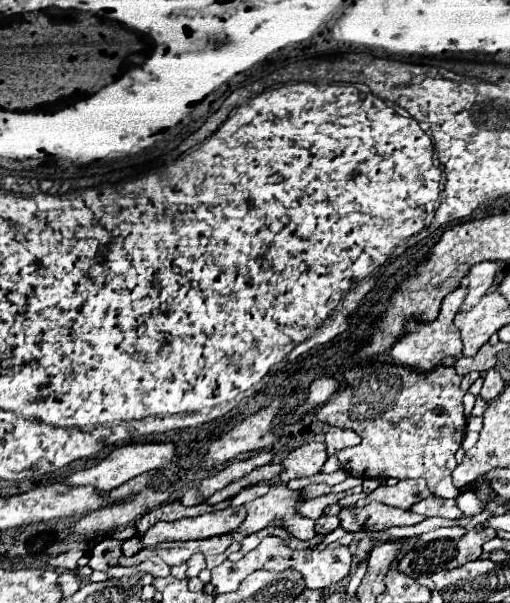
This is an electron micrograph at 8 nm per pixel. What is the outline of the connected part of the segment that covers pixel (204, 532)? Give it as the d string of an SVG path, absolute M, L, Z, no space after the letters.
M227 507L223 511L213 511L213 513L205 513L199 517L191 517L191 519L179 519L173 523L155 523L147 533L143 533L139 537L139 541L145 547L155 547L161 541L191 541L191 539L209 539L209 537L217 537L217 535L225 535L227 531L237 531L237 527L243 523L245 519L245 507Z

